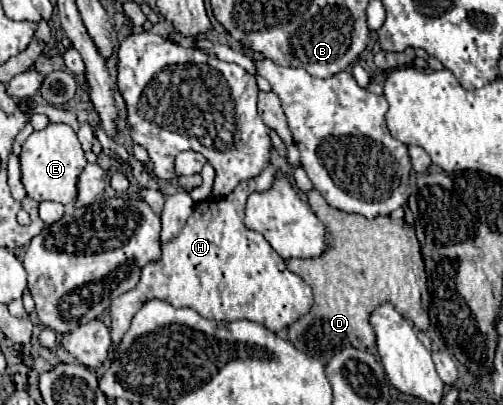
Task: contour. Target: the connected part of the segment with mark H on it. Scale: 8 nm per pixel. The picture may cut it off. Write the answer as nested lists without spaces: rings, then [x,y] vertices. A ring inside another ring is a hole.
[[[268,165],[260,177],[242,181],[230,195],[194,205],[180,235],[162,243],[160,259],[142,267],[138,285],[110,303],[114,347],[120,345],[124,331],[128,331],[130,315],[150,299],[162,299],[174,307],[190,307],[214,321],[256,321],[272,333],[280,333],[312,309],[314,299],[308,285],[288,271],[286,263],[260,233],[244,227],[246,199],[260,189],[272,189],[276,175],[278,167]]]

